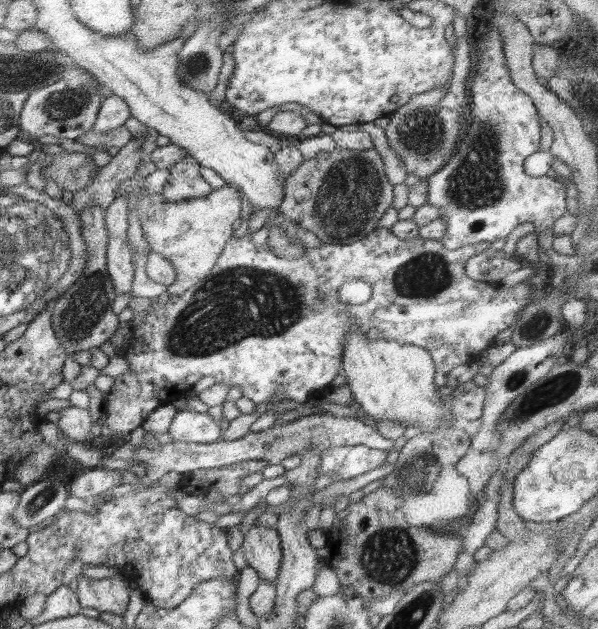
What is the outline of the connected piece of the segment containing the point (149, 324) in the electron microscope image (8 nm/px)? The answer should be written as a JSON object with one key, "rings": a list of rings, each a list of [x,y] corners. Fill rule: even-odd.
{"rings":[[[376,228],[371,231],[361,241],[354,241],[354,244],[349,245],[322,245],[322,249],[306,249],[306,255],[294,256],[294,258],[282,259],[275,255],[271,246],[268,245],[268,239],[261,236],[255,237],[250,233],[243,237],[232,237],[224,247],[222,254],[216,260],[214,267],[210,274],[198,281],[190,289],[187,289],[181,296],[169,296],[165,304],[159,304],[157,298],[151,299],[151,307],[146,311],[134,312],[134,317],[130,321],[124,321],[118,325],[118,331],[108,339],[108,343],[114,343],[116,355],[125,358],[130,364],[130,371],[122,373],[115,378],[114,384],[110,392],[107,394],[107,401],[105,403],[106,420],[102,426],[102,436],[113,436],[115,434],[130,434],[136,427],[140,427],[144,420],[158,405],[172,404],[176,400],[176,393],[184,391],[184,389],[192,389],[197,381],[204,377],[212,377],[216,383],[224,383],[231,387],[240,387],[242,395],[248,397],[250,401],[255,404],[268,403],[272,401],[272,397],[276,393],[282,393],[282,397],[296,401],[296,403],[305,403],[310,399],[313,393],[319,389],[330,385],[332,380],[340,373],[342,368],[342,345],[346,339],[346,333],[358,329],[360,333],[366,333],[370,329],[378,329],[386,338],[386,341],[397,341],[404,345],[415,345],[426,349],[433,357],[436,371],[442,373],[450,373],[454,367],[458,365],[467,364],[472,361],[472,357],[483,355],[484,351],[493,344],[494,338],[501,331],[507,327],[513,327],[516,324],[516,318],[520,314],[520,310],[532,302],[532,294],[538,292],[538,289],[532,289],[530,280],[525,280],[522,283],[516,284],[512,288],[507,288],[500,282],[483,282],[476,281],[465,271],[466,261],[483,253],[484,250],[491,249],[491,242],[481,242],[469,246],[462,246],[458,249],[448,249],[444,244],[438,240],[421,239],[418,236],[416,239],[408,239],[402,241],[398,239],[392,232],[391,228]],[[362,280],[370,283],[373,289],[371,298],[362,305],[348,305],[340,301],[338,290],[342,284],[352,281]]]}

